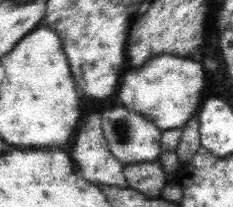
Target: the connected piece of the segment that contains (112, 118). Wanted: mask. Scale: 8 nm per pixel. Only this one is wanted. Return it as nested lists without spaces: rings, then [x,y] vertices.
[[[115,105],[113,109],[101,111],[102,132],[108,143],[108,148],[113,152],[121,163],[139,164],[151,162],[158,159],[161,151],[160,137],[162,130],[152,122],[145,119],[143,115],[127,109],[125,106]]]

